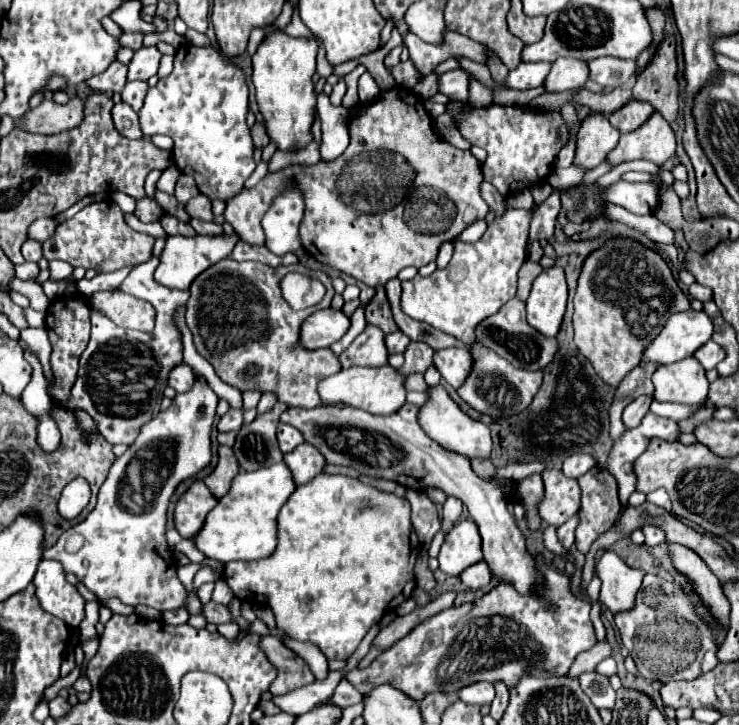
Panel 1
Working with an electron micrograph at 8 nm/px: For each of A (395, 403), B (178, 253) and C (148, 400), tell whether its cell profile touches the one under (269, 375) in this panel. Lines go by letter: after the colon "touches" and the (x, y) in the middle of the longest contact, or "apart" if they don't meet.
A: touches (322, 379)
B: touches (204, 270)
C: touches (187, 297)

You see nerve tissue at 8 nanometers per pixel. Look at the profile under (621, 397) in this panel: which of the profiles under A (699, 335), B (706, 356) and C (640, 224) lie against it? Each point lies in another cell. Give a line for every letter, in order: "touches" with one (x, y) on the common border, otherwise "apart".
A: touches (651, 361)
B: apart
C: apart

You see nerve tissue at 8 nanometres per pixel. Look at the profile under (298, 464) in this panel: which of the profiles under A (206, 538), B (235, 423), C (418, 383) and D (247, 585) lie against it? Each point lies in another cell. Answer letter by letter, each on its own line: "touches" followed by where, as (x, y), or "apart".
A: touches (291, 472)
B: apart
C: apart
D: touches (311, 479)

